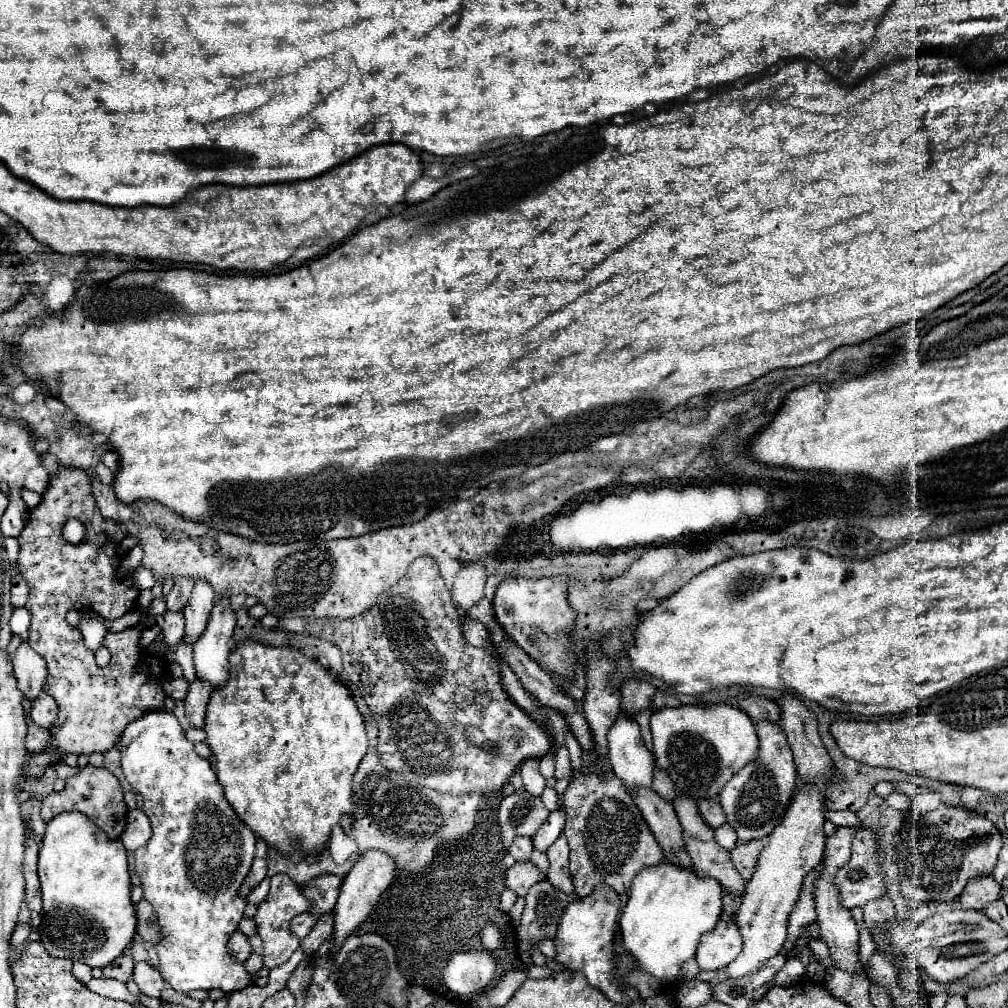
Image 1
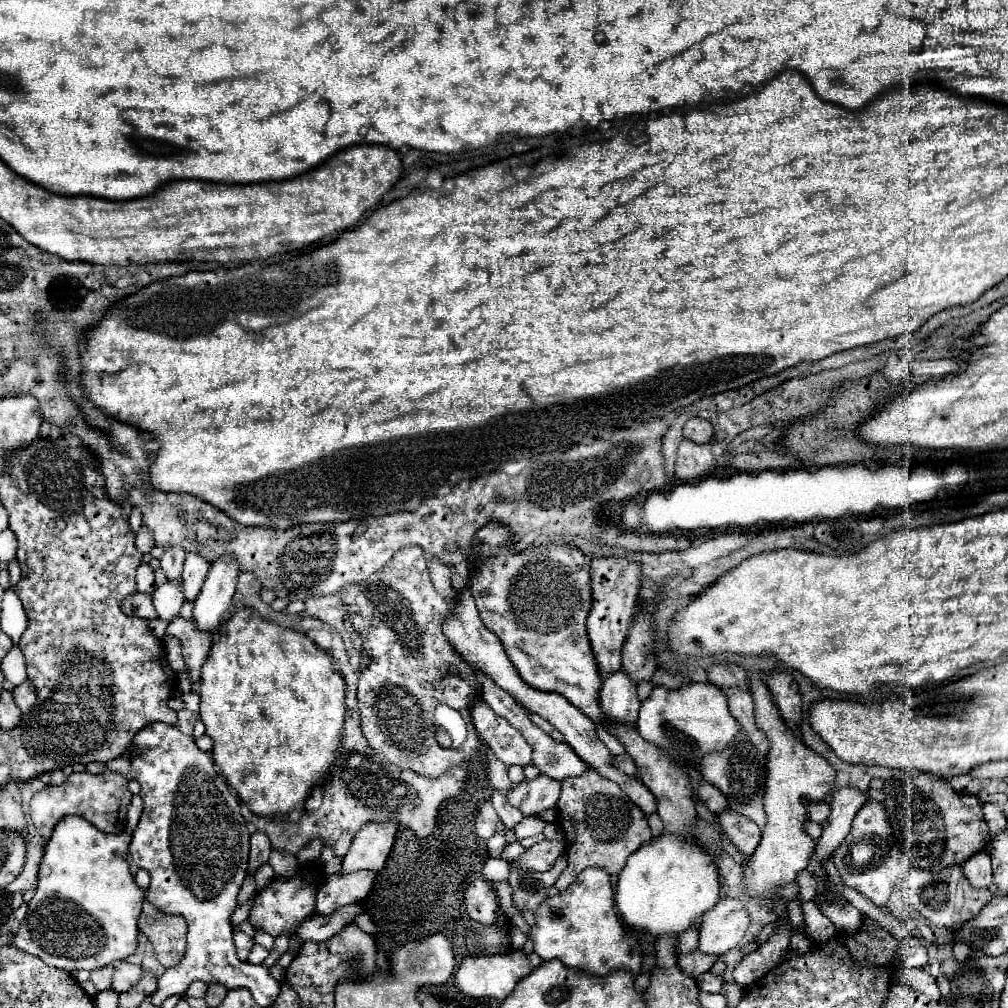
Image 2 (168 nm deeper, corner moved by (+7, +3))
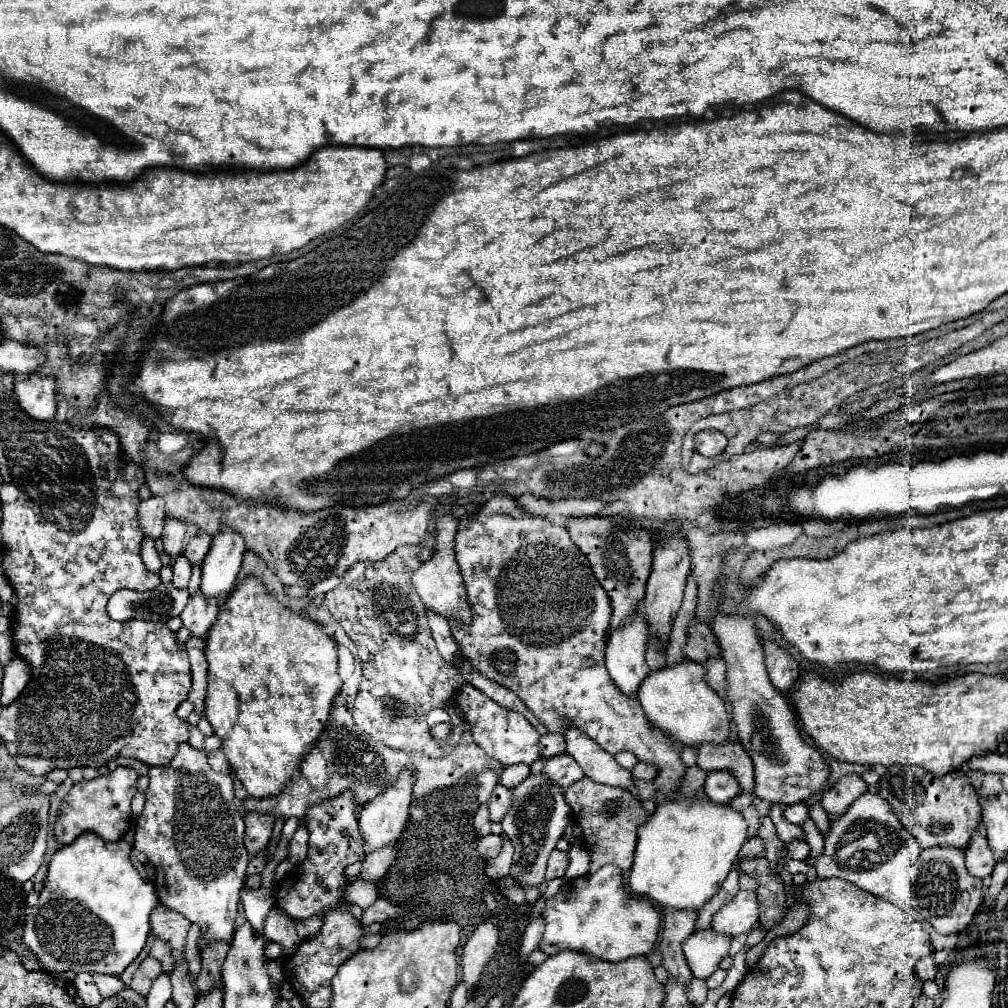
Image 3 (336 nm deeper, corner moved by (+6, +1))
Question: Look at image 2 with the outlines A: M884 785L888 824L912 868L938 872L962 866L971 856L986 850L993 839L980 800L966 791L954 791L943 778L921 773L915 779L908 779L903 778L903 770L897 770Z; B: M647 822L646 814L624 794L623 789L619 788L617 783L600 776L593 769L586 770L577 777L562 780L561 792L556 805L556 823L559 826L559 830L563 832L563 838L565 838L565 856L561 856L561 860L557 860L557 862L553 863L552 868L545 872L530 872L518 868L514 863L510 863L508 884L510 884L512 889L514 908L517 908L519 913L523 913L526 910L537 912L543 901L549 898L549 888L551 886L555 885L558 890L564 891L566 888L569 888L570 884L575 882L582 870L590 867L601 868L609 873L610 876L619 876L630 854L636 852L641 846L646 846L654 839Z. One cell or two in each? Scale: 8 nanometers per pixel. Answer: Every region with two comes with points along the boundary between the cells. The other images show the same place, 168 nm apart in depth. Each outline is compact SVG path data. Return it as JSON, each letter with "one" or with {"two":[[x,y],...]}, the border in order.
{"A":"one","B":{"two":[[565,855],[565,867],[554,881],[555,884]]}}

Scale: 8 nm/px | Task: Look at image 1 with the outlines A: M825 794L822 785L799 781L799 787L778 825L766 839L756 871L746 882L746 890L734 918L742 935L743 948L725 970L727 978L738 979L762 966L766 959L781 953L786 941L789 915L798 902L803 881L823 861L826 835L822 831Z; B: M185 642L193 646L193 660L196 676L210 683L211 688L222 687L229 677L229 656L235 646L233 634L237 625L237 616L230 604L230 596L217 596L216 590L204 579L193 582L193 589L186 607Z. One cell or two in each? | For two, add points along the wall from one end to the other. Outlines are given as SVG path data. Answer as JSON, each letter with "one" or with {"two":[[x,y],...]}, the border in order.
{"A":"one","B":{"two":[[218,597],[209,612],[203,631],[193,645]]}}

